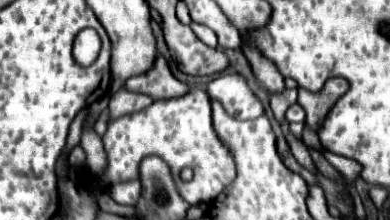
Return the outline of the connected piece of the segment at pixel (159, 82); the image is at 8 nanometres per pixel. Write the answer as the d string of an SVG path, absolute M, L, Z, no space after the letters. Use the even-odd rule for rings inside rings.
M158 55L154 67L138 77L132 77L126 81L126 91L132 93L142 93L152 97L154 101L162 101L162 99L174 99L174 97L182 97L186 95L186 91L190 91L192 87L186 83L180 83L168 69L168 63L164 57Z

